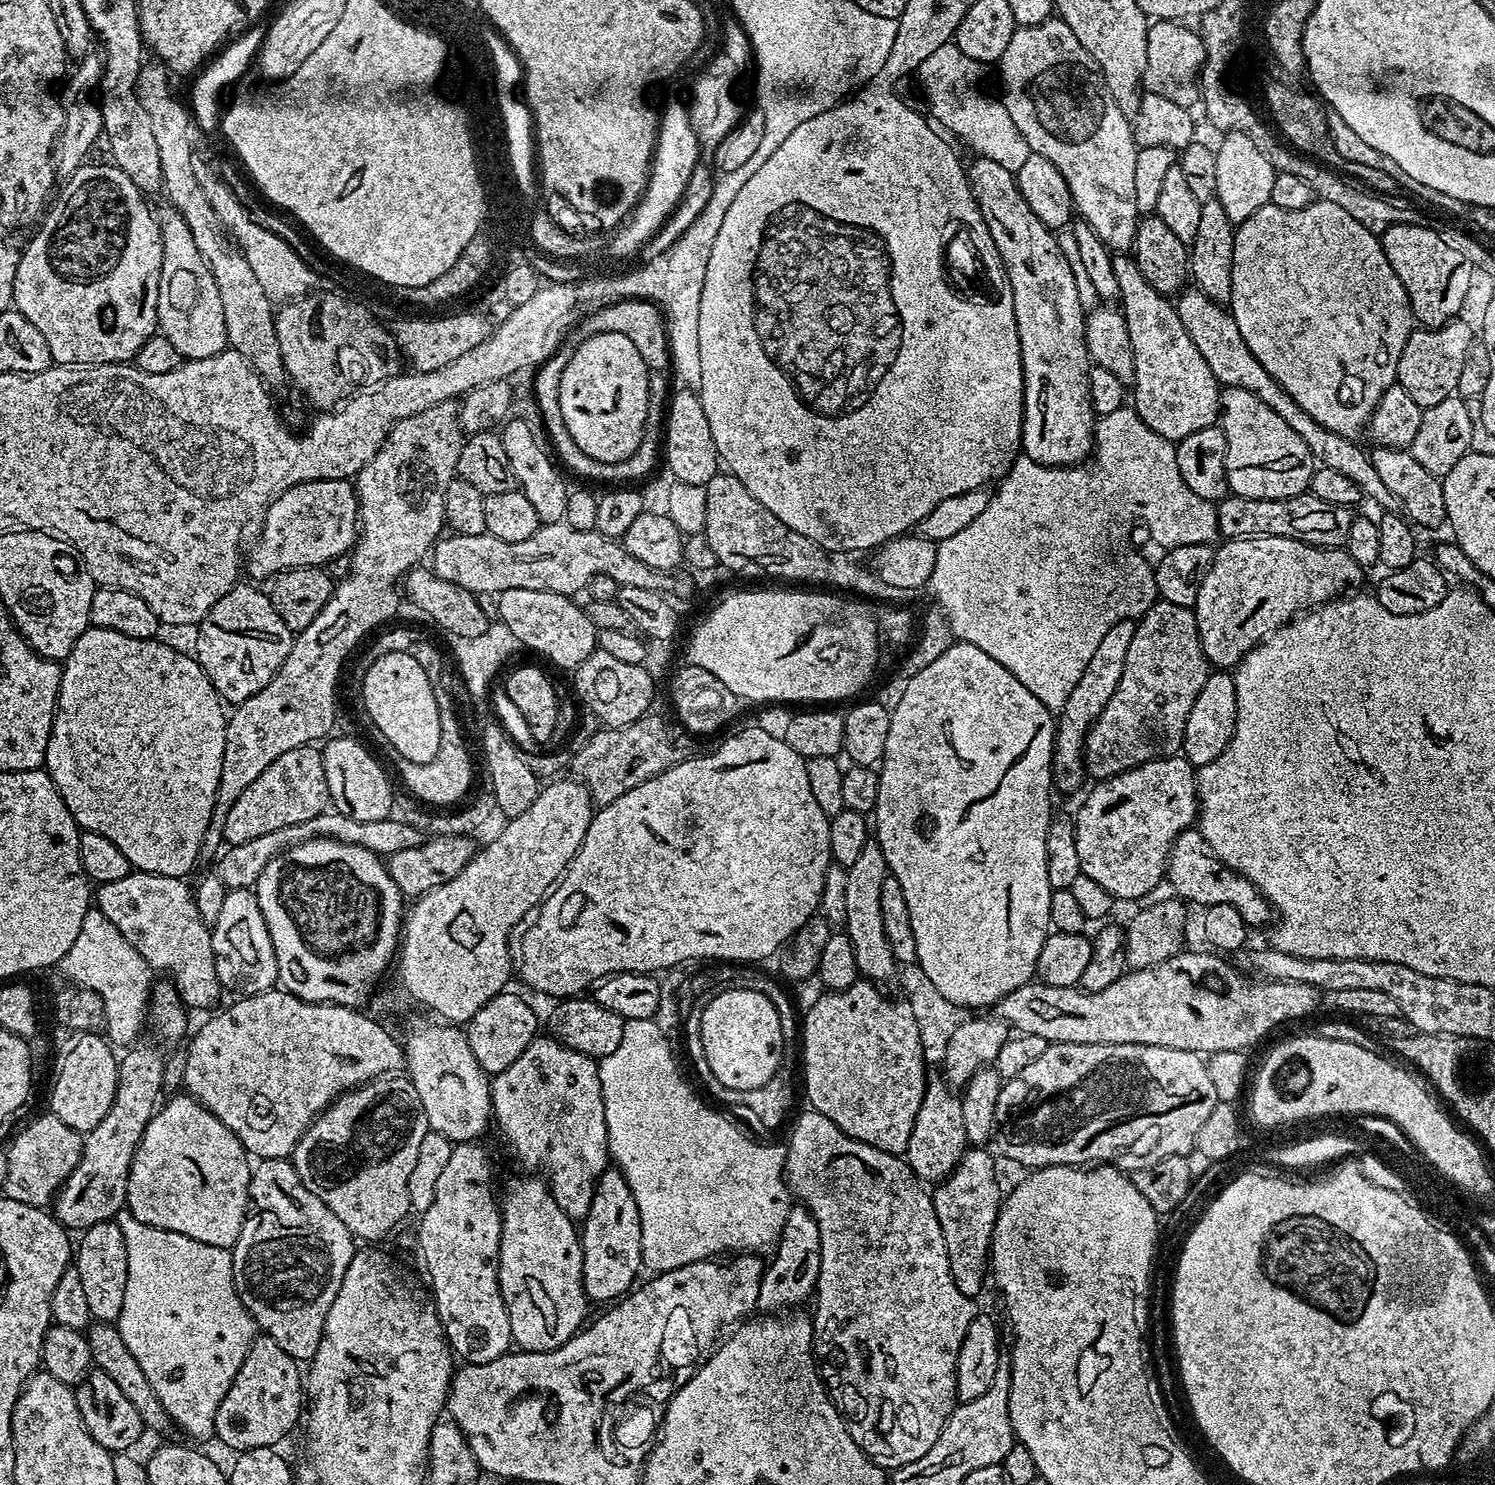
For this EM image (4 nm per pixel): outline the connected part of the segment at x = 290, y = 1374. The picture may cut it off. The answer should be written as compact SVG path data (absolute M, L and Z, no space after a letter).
M263 1334L257 1335L250 1346L230 1390L222 1398L222 1402L216 1411L215 1439L221 1440L228 1448L233 1448L233 1453L254 1450L255 1447L273 1447L279 1445L279 1440L302 1420L302 1404L300 1399L305 1399L306 1392L302 1387L302 1368L297 1360L290 1358L274 1338Z

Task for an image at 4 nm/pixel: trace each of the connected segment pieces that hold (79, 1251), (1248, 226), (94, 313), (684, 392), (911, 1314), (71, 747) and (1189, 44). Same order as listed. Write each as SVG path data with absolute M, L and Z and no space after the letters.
M110 1220L98 1222L94 1226L83 1229L84 1236L74 1248L74 1266L82 1278L82 1287L86 1293L86 1302L90 1305L90 1314L96 1322L116 1322L122 1314L122 1298L126 1298L126 1278L128 1277L128 1255L126 1254L126 1238L122 1238L122 1230Z
M1313 199L1310 206L1302 210L1282 210L1269 202L1250 218L1246 218L1241 224L1235 225L1236 237L1234 238L1233 252L1233 288L1230 301L1230 311L1234 322L1238 322L1238 334L1246 338L1246 346L1250 346L1250 354L1266 366L1266 374L1270 374L1298 402L1314 422L1321 424L1326 430L1330 430L1339 436L1356 438L1359 432L1365 431L1368 420L1372 416L1376 403L1384 397L1386 390L1396 384L1396 371L1398 370L1398 358L1402 354L1402 346L1410 338L1414 331L1414 321L1412 319L1412 307L1408 301L1406 290L1402 282L1398 282L1398 274L1394 274L1394 269L1390 267L1390 262L1386 262L1386 254L1380 245L1380 236L1377 233L1366 230L1362 222L1350 218L1342 206L1334 206L1334 202Z
M85 162L72 176L63 181L64 189L60 193L55 193L46 215L39 221L40 229L36 232L36 237L21 251L18 262L17 273L14 275L14 288L12 303L15 311L20 312L27 320L34 325L46 338L46 346L50 346L50 354L53 361L60 366L87 366L90 364L123 364L135 361L138 350L152 336L157 335L158 325L158 282L160 281L160 271L162 270L162 258L164 257L164 247L162 246L162 234L160 233L159 219L148 209L145 193L130 182L130 178L121 168L117 168L111 162L96 162L92 164Z
M683 386L677 387L671 393L666 409L666 423L664 426L664 434L662 437L662 456L668 460L668 468L672 471L671 479L681 484L693 484L694 486L704 486L710 482L710 478L714 478L716 473L721 471L722 461L716 447L714 446L714 438L710 434L710 422L706 422L706 410L702 410L702 402L699 395L693 389Z
M815 1110L807 1111L791 1121L784 1178L789 1192L810 1210L814 1222L818 1222L818 1234L822 1234L822 1266L814 1293L814 1315L820 1320L820 1328L828 1332L828 1340L836 1340L852 1360L868 1356L876 1376L884 1376L884 1372L892 1376L888 1392L896 1400L912 1404L908 1432L904 1432L904 1440L896 1440L900 1460L909 1464L922 1458L938 1442L938 1434L958 1403L958 1346L962 1346L966 1326L978 1315L978 1308L972 1305L973 1297L954 1286L950 1258L946 1258L946 1238L942 1238L942 1226L938 1226L938 1214L934 1214L932 1192L924 1189L927 1187L912 1173L907 1159L858 1142L838 1130L830 1118Z
M89 627L82 634L82 638L78 638L78 642L74 642L74 650L70 650L68 659L63 661L62 671L60 674L60 697L56 700L56 717L52 723L50 730L50 738L46 746L46 754L44 755L43 767L46 769L48 777L54 782L54 786L58 790L58 794L62 798L62 802L66 802L66 806L70 810L70 814L80 825L81 829L86 832L97 832L106 838L110 838L110 842L114 842L114 846L118 846L118 850L122 850L122 854L126 854L126 858L132 863L133 869L137 872L153 872L154 874L162 874L163 876L179 876L187 877L188 871L192 872L196 867L196 859L198 858L199 846L202 844L203 835L206 834L206 828L210 824L211 812L215 806L215 795L218 794L219 774L222 773L222 756L226 743L226 730L228 721L226 719L225 705L222 703L219 694L214 690L214 686L210 682L210 678L206 678L206 674L202 670L202 666L197 662L195 655L179 652L176 648L171 648L168 644L163 644L160 638L151 640L143 640L142 638L130 638L126 634L118 634L118 630L102 630L101 628Z
M1156 20L1149 23L1146 38L1146 66L1143 87L1154 94L1170 98L1182 107L1191 109L1192 103L1202 96L1200 69L1204 67L1204 40L1199 31L1188 29L1189 25L1175 20Z

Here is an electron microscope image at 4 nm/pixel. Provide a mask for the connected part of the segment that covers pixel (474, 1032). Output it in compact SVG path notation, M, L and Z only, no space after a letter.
M505 990L490 998L490 1002L486 1002L486 1006L482 1006L482 1010L478 1010L478 1014L474 1014L466 1024L470 1050L478 1066L489 1074L506 1070L506 1066L511 1066L538 1035L535 1010L512 991Z

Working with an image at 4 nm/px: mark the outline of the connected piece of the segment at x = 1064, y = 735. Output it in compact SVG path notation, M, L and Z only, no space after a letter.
M1129 618L1120 620L1094 649L1086 670L1082 670L1082 678L1078 678L1078 686L1070 690L1070 698L1066 706L1055 717L1056 737L1052 743L1052 787L1057 793L1076 792L1086 781L1086 761L1084 759L1084 743L1092 723L1102 714L1106 702L1110 702L1110 694L1118 690L1118 678L1122 678L1122 670L1126 666L1126 650L1130 650L1130 642L1134 639L1136 620Z

